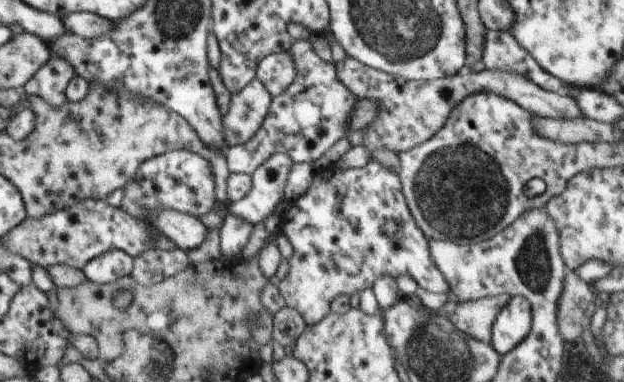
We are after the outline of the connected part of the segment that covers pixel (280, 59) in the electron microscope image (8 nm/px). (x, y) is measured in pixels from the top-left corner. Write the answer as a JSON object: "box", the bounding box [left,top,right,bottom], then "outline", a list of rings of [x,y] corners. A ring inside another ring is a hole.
{"box":[256,51,296,98],"outline":[[[289,51],[271,54],[261,60],[256,78],[263,82],[274,98],[281,95],[295,81],[296,65]]]}

